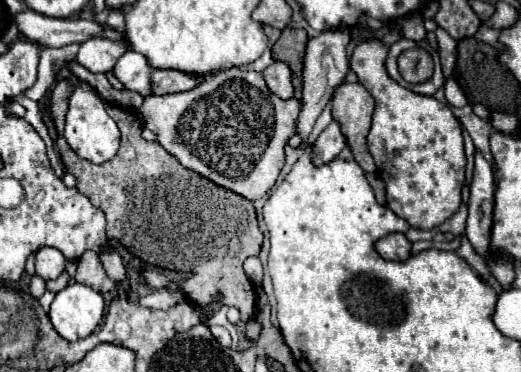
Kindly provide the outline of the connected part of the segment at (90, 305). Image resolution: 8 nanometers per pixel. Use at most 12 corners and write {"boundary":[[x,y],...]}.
{"boundary":[[74,282],[54,296],[48,316],[74,342],[96,330],[104,300]]}

